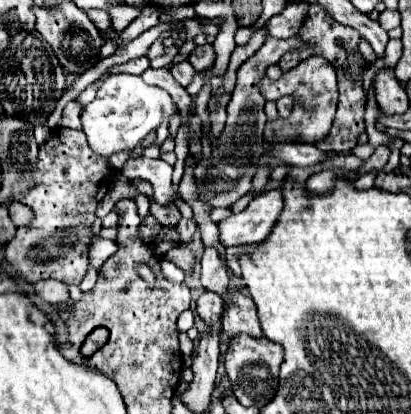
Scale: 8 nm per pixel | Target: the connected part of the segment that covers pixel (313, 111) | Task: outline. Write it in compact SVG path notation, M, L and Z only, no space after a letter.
M310 56L302 60L296 68L286 70L284 76L280 76L280 80L270 80L268 76L264 76L258 88L266 100L278 100L280 96L286 96L286 94L292 94L296 100L294 110L290 112L288 118L278 116L276 120L268 120L264 128L266 142L294 142L294 140L320 142L328 136L330 124L334 120L336 104L338 104L336 70L328 60L324 60L322 56Z

